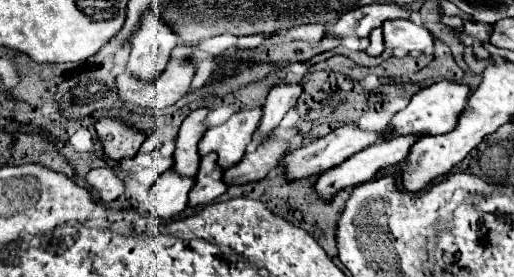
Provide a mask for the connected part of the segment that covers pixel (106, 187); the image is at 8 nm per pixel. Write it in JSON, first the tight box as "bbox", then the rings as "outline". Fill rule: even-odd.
{"bbox":[85,168,123,202],"outline":[[[95,168],[85,176],[85,182],[95,190],[101,202],[111,202],[123,194],[123,182],[113,174],[111,168]]]}

